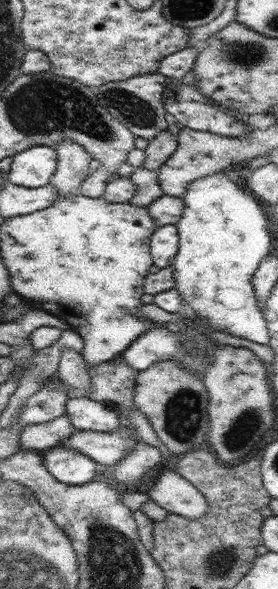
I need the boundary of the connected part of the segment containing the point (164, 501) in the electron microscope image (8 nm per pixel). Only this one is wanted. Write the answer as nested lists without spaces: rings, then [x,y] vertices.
[[[163,470],[149,490],[149,495],[169,513],[196,520],[208,510],[206,497],[186,478],[174,470]]]

